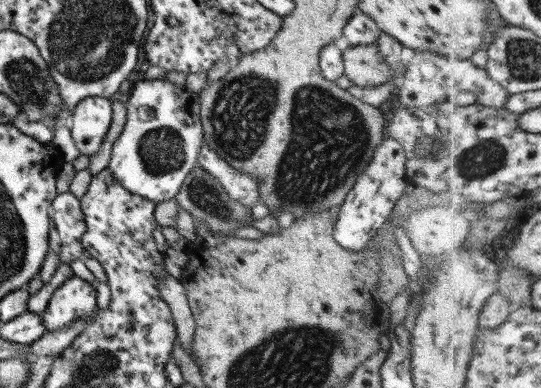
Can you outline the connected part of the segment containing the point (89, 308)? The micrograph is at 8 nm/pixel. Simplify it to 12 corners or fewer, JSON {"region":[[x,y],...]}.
{"region":[[73,275],[40,313],[46,332],[96,310],[93,285]]}

